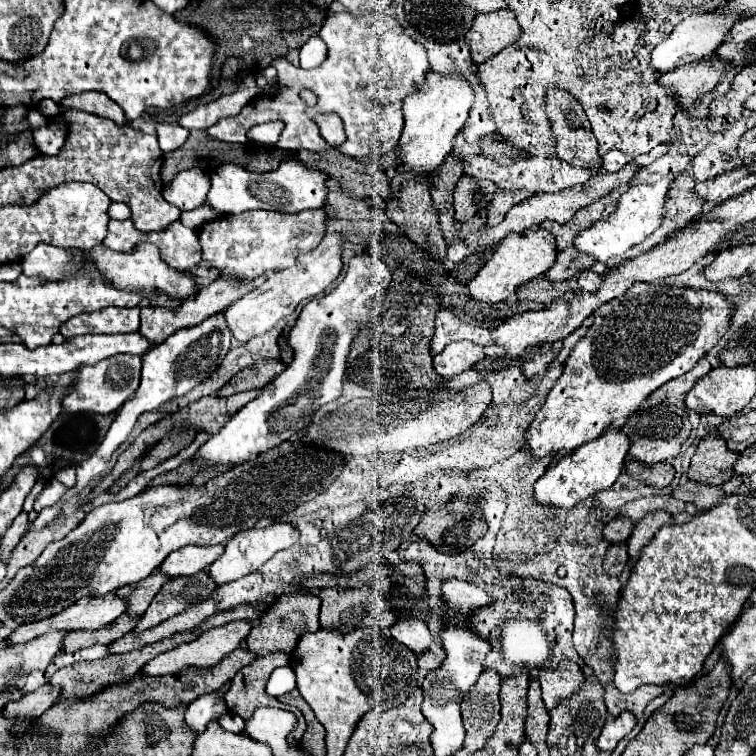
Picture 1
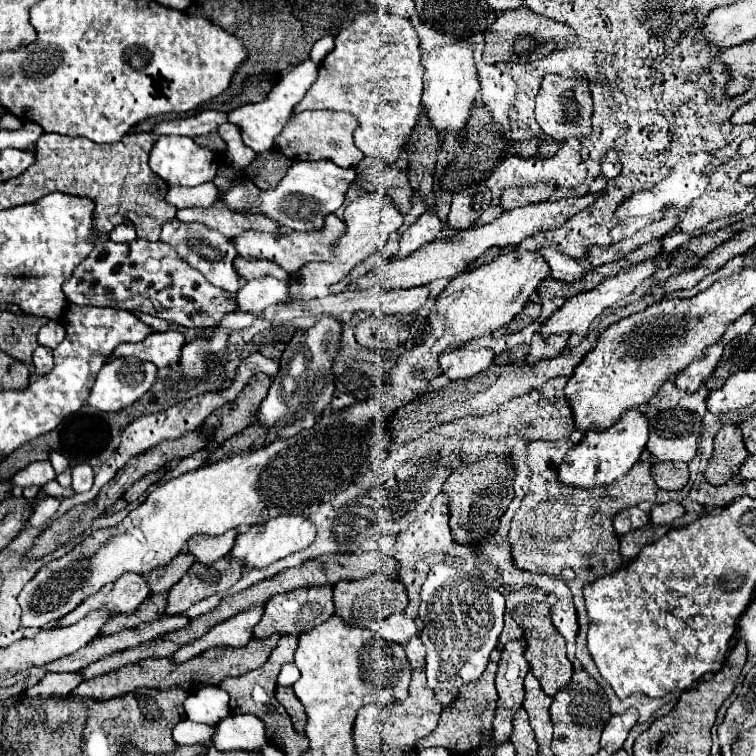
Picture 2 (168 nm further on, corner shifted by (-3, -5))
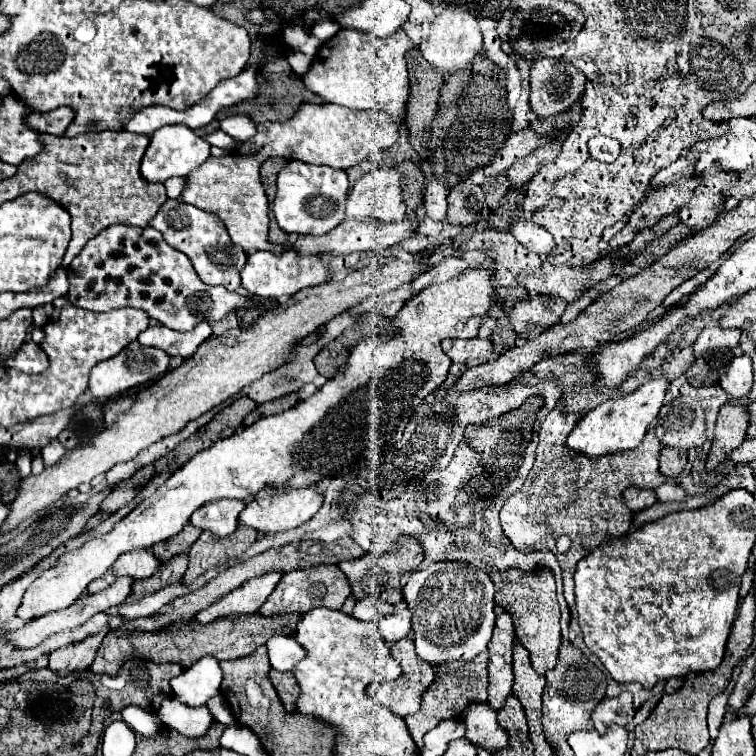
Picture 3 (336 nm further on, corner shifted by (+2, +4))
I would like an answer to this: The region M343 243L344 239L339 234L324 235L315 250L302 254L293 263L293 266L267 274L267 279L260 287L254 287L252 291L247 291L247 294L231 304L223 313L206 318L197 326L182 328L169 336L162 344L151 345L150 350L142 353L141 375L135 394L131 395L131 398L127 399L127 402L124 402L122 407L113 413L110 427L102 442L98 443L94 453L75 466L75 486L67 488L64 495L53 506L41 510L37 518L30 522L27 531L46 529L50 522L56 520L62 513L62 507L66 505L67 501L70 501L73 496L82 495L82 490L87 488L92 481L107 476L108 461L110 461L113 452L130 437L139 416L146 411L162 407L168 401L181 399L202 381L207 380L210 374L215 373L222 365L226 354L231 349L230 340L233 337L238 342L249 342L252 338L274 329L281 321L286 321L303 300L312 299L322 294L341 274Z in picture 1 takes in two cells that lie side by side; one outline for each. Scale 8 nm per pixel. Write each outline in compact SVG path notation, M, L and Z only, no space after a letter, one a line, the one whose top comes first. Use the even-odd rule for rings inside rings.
M339 234L324 235L315 250L302 254L293 266L267 274L267 279L260 287L247 291L247 294L231 304L226 311L223 311L223 321L227 329L230 329L232 337L238 342L249 342L252 338L274 329L281 321L286 321L303 300L322 294L341 274L343 243L344 239Z
M220 313L206 318L205 321L197 324L197 326L178 330L162 344L151 345L150 350L142 353L141 375L135 394L131 395L131 398L127 399L127 402L124 402L122 407L119 407L118 411L113 413L110 427L102 442L98 443L94 453L82 460L81 464L75 466L75 486L67 488L64 495L53 506L41 510L37 518L30 522L27 531L33 532L46 529L50 522L56 520L62 513L62 507L66 505L67 501L70 501L73 496L82 495L82 490L87 488L92 481L100 480L103 476L107 476L106 466L108 466L108 461L110 461L113 452L130 437L139 416L146 411L162 407L168 401L181 399L187 392L201 384L202 381L207 380L210 374L215 373L222 365L226 354L231 349L230 340L232 338L230 329L227 329L225 321L223 321L223 313Z

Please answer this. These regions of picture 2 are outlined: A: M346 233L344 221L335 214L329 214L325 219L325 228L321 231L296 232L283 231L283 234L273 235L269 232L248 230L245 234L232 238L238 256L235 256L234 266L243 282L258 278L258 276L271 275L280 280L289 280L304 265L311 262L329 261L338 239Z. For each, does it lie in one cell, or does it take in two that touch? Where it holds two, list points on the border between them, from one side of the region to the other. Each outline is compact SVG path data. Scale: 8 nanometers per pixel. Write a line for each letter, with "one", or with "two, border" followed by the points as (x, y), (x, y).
A: two, border (238, 255), (241, 254), (253, 258), (263, 257), (274, 261), (282, 266), (291, 276)

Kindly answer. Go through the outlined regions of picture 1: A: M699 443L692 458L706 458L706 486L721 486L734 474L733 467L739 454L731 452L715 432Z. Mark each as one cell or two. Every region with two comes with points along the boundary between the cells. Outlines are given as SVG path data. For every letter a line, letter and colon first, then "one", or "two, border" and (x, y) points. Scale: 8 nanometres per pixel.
A: one

